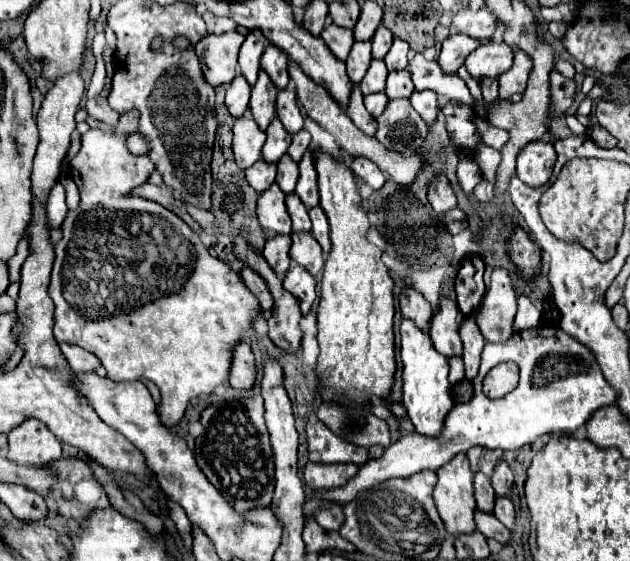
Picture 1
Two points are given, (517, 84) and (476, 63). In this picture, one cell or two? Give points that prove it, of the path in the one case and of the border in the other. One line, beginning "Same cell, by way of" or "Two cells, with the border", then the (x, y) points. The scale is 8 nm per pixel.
Two cells, with the border (497, 78), (500, 75), (502, 75), (502, 73), (506, 73), (506, 71), (510, 69), (510, 67), (514, 64), (515, 54)

